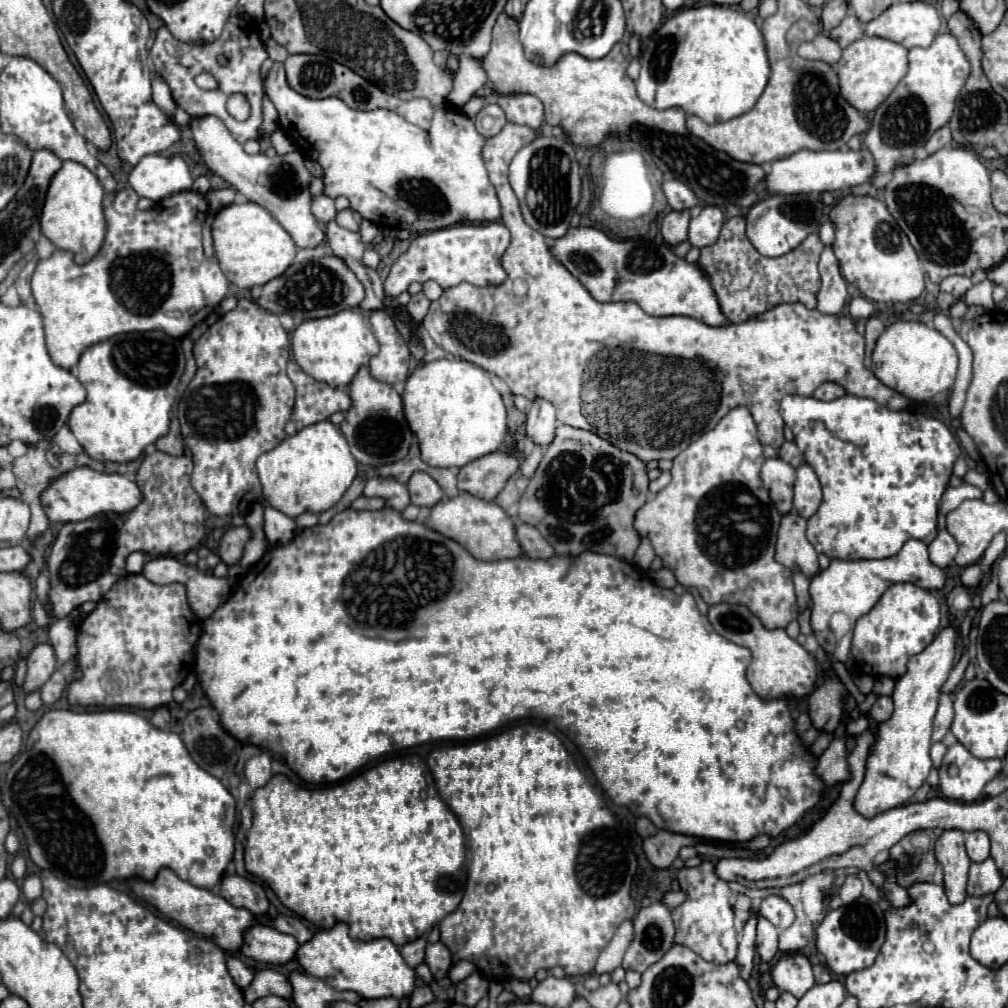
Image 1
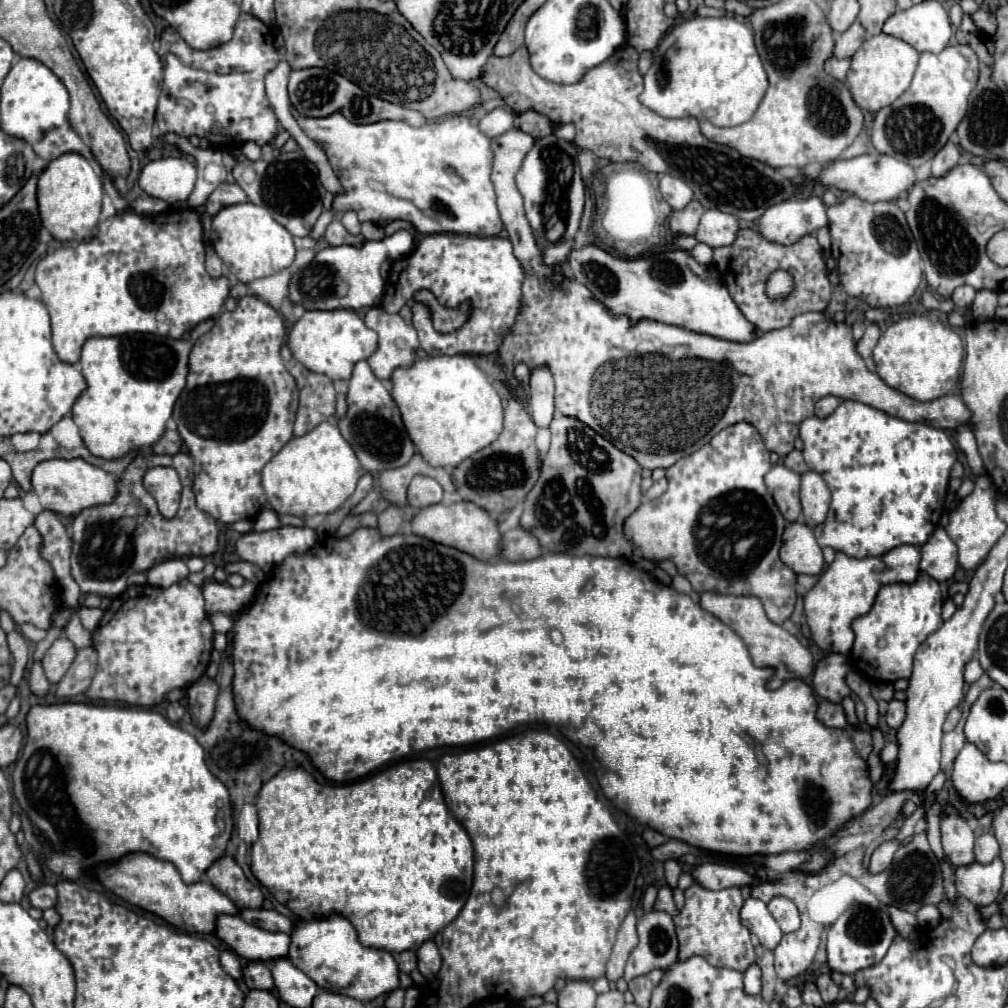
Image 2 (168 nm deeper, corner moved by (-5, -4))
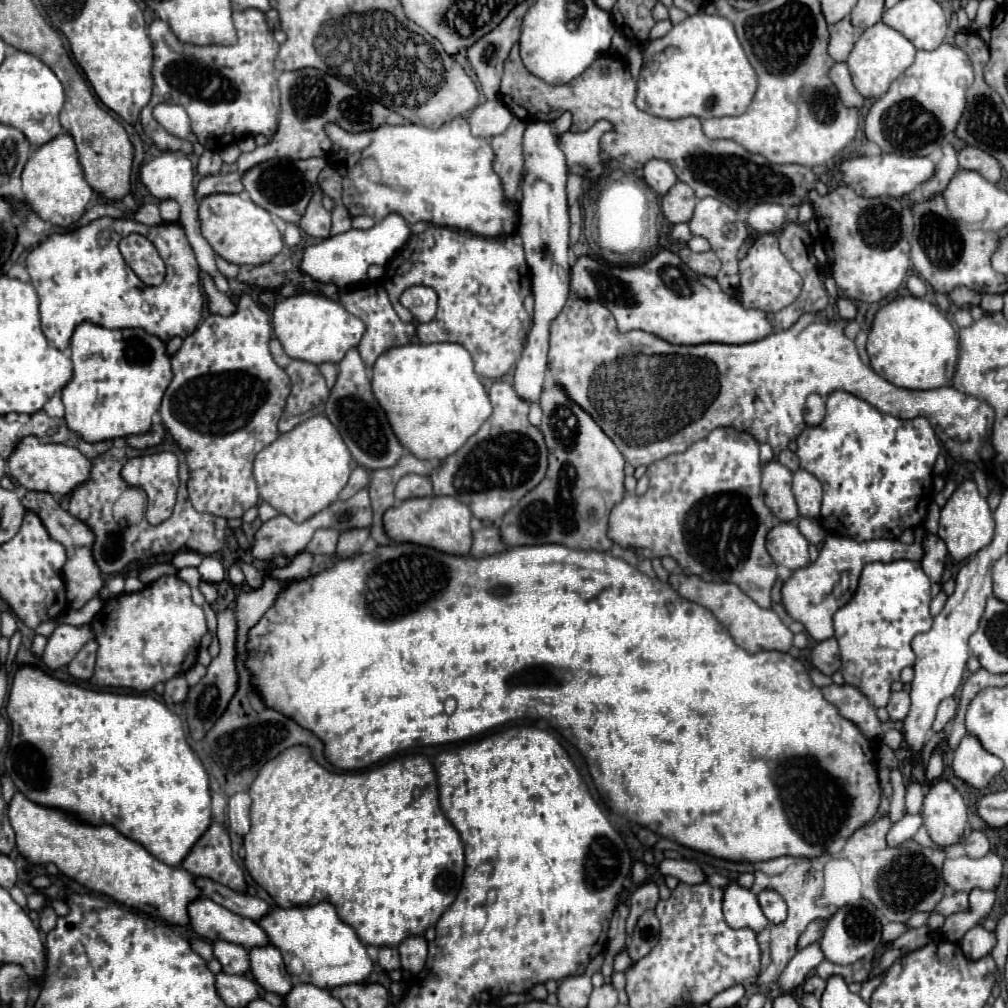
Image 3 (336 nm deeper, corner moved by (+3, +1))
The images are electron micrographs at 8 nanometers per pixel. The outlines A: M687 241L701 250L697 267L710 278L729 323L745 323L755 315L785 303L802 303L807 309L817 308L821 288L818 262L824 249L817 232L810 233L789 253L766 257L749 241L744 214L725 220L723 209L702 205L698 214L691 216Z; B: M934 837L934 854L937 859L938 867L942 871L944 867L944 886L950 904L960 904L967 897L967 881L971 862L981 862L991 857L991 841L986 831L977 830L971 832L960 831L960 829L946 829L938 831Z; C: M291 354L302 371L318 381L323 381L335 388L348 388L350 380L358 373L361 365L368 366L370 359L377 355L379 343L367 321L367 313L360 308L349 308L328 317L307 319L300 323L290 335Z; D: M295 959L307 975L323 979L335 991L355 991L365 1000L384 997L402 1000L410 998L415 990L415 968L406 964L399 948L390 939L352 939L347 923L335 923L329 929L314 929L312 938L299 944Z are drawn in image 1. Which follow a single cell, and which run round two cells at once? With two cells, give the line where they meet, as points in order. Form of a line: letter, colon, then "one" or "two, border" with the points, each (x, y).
A: two, border (725, 220), (715, 241), (701, 250)
B: two, border (965, 832), (964, 848), (971, 861)
C: one
D: one

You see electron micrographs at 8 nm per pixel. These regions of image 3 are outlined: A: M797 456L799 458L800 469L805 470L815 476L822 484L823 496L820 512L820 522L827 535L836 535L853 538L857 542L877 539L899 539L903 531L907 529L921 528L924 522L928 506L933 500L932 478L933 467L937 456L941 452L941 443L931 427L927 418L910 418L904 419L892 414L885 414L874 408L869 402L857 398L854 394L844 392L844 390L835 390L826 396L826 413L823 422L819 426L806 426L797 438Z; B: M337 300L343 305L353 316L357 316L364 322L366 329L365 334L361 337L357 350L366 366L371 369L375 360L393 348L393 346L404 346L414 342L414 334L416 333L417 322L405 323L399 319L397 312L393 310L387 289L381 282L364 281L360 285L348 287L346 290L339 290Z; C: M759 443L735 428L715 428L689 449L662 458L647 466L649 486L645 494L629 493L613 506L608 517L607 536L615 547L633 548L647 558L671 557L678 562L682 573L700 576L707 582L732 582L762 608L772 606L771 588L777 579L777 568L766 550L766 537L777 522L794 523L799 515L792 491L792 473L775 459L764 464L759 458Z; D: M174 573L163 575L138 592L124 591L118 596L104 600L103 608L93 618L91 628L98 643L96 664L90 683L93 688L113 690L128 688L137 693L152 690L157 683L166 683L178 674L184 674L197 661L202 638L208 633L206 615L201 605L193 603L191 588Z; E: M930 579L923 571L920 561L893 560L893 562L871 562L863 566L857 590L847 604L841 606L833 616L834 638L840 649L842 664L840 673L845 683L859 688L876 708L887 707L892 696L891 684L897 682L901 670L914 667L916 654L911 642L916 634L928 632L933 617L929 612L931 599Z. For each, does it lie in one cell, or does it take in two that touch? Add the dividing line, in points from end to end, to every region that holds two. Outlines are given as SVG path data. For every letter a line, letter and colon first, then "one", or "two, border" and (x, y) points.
A: one
B: one
C: two, border (763, 466), (761, 468), (760, 490), (763, 495), (763, 501), (777, 521)
D: one
E: one

